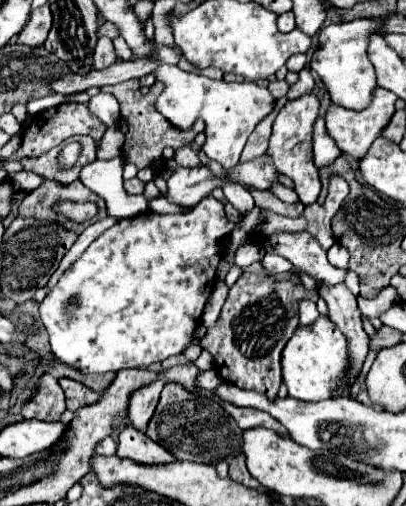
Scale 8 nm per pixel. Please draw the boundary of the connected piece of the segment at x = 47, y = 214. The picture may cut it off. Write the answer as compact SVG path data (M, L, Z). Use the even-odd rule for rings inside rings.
M45 180L37 190L29 192L25 196L25 200L19 206L19 216L31 216L37 220L53 220L53 222L61 222L65 226L69 226L69 220L61 214L57 214L53 210L55 202L63 202L63 200L71 200L71 202L93 202L99 208L99 214L95 218L89 220L89 224L95 224L97 220L103 220L107 216L107 208L103 208L103 200L99 196L95 196L89 188L85 188L79 180L69 184L69 186L61 186L53 180Z

